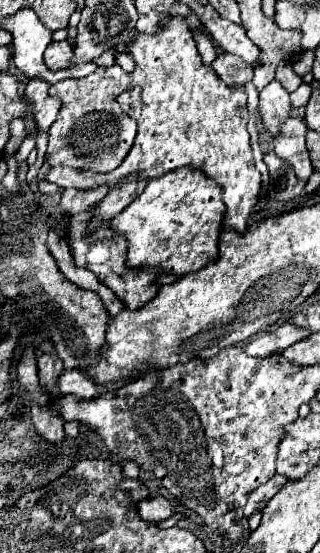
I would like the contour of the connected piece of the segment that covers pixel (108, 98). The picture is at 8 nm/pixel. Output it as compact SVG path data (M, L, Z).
M116 64L108 68L100 66L84 78L52 84L50 94L62 100L62 108L56 122L50 126L46 162L50 166L72 166L82 172L114 172L130 152L138 132L136 122L126 116L116 102L116 96L132 84L132 76Z

